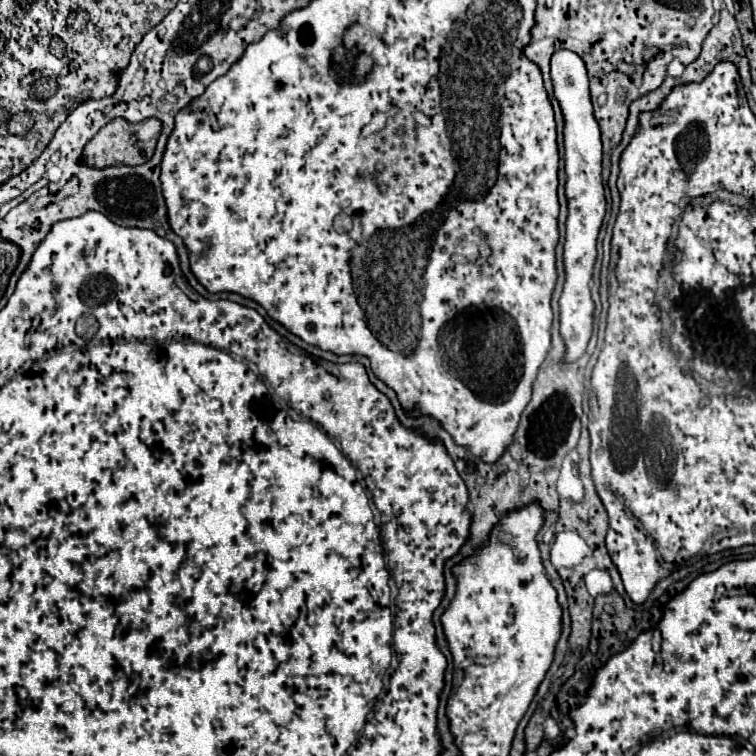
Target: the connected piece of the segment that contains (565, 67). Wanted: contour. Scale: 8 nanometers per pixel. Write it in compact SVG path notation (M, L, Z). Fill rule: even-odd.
M558 50L552 56L552 84L554 96L564 112L564 162L566 162L566 196L568 196L568 220L566 220L566 244L564 244L564 268L566 284L560 296L560 334L566 342L566 360L578 360L588 346L594 328L594 300L590 296L590 280L596 262L596 240L604 220L606 198L600 180L602 170L602 142L598 122L592 114L592 102L588 92L588 76L584 62L570 50Z

